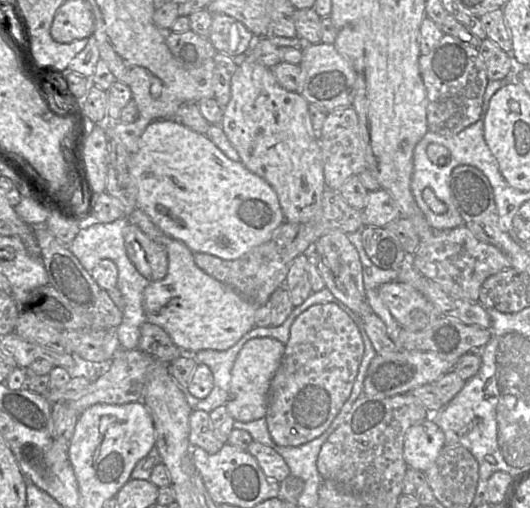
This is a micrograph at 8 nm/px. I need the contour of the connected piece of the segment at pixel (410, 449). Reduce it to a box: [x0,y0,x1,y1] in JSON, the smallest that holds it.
[404,418,445,472]

